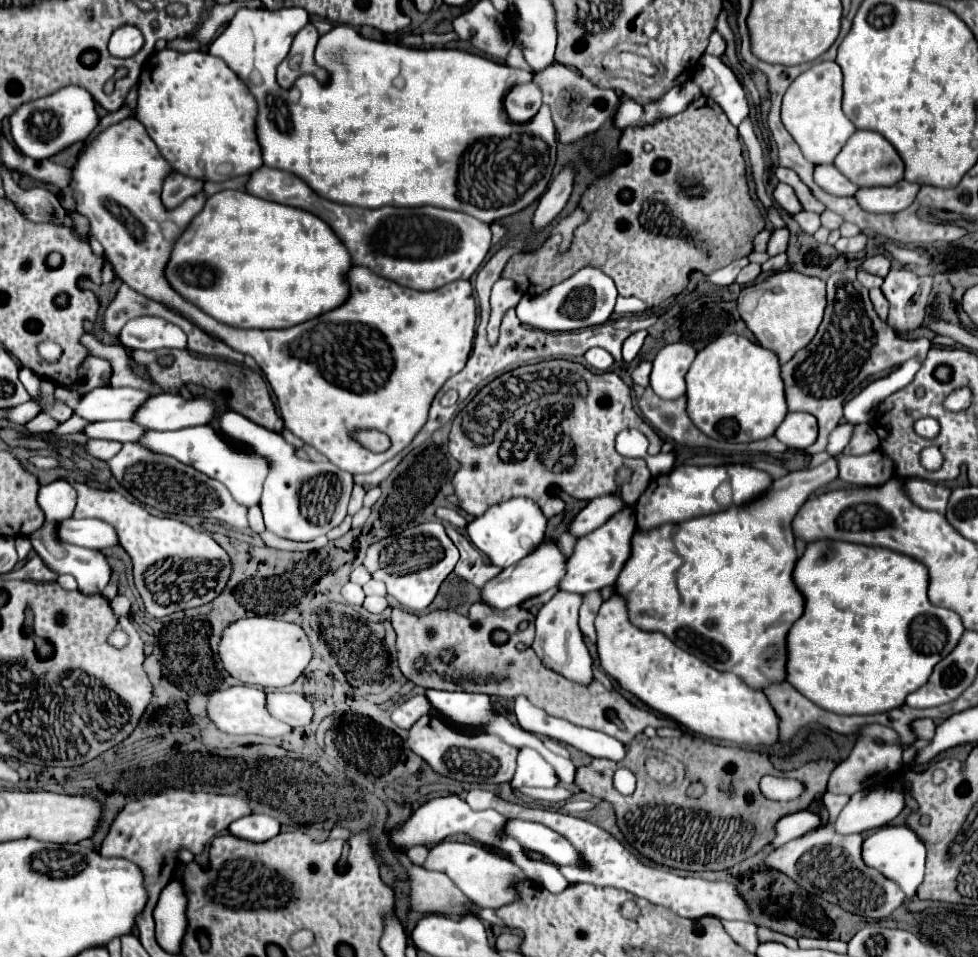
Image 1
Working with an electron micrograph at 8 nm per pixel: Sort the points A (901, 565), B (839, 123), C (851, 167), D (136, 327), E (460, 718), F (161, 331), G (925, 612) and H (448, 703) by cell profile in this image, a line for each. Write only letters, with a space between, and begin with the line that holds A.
A G
B
C
D F
E H

